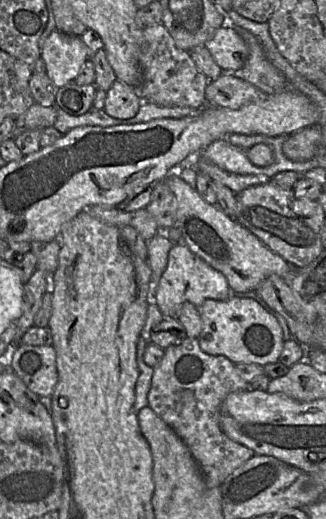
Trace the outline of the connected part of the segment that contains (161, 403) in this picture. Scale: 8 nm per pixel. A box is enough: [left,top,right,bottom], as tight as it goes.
[148,337,255,487]

